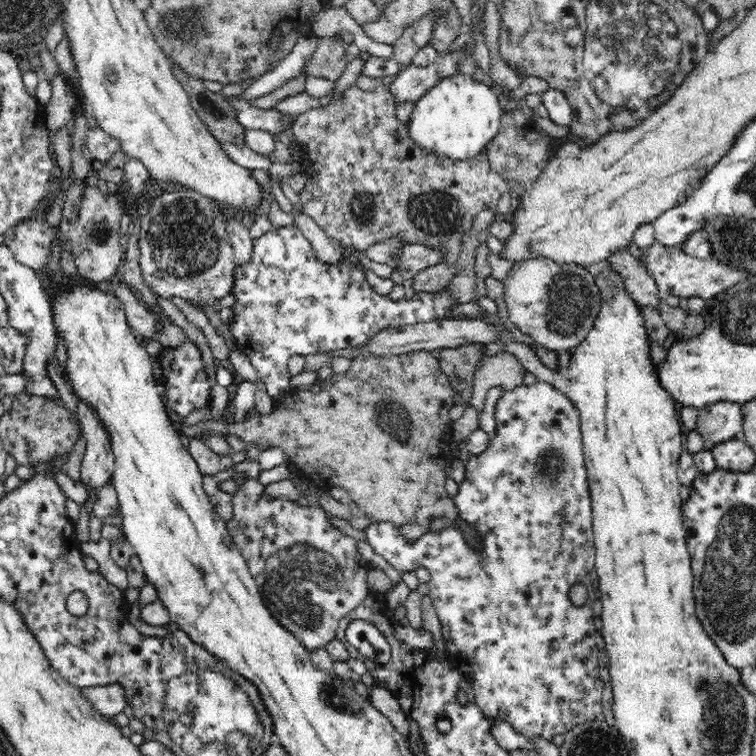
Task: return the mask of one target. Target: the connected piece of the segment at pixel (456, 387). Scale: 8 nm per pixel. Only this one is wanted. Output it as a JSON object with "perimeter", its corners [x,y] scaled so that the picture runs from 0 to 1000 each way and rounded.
{"perimeter":[[[630,454],[582,464],[578,475],[585,493],[595,503],[599,534],[614,540],[622,537],[627,495],[648,470],[651,467],[644,466],[644,455]]]}

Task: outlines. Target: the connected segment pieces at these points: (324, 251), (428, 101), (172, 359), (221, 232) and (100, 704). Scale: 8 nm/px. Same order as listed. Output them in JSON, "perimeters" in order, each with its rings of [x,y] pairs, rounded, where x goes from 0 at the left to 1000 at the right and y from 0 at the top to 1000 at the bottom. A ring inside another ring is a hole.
{"perimeters":[[[[389,278],[386,283],[390,300],[396,302],[401,312],[411,321],[417,339],[423,348],[439,352],[452,345],[451,333],[444,327],[442,317],[429,308],[429,304],[418,296],[413,287]]],[[[601,97],[598,101],[579,107],[577,114],[566,118],[546,139],[545,151],[536,161],[536,175],[557,198],[566,198],[583,208],[601,210],[602,213],[627,212],[632,204],[643,198],[649,185],[655,184],[663,168],[661,156],[665,152],[661,143],[661,131],[651,115],[640,111],[638,104],[622,99]]],[[[246,452],[233,463],[217,463],[214,471],[209,470],[208,474],[209,481],[214,481],[214,496],[220,500],[220,537],[245,553],[257,540],[270,540],[275,534],[280,511],[275,508],[267,471],[254,452]]],[[[235,247],[231,254],[220,254],[202,263],[198,280],[188,286],[184,328],[184,349],[190,372],[206,392],[238,392],[246,394],[246,398],[259,397],[270,405],[283,405],[283,397],[308,389],[313,377],[310,372],[312,351],[308,329],[303,323],[295,286],[280,274],[280,265],[259,253]]],[[[147,905],[142,909],[104,910],[107,919],[122,930],[132,946],[142,951],[164,943],[164,937],[171,931],[165,923],[164,909]]]]}

